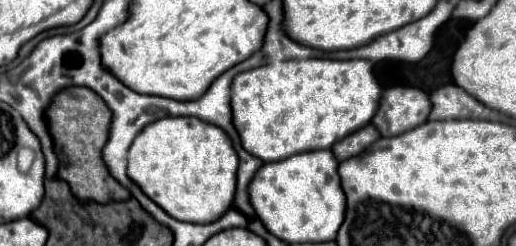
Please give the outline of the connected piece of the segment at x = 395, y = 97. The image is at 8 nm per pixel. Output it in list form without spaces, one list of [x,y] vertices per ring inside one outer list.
[[[392,85],[384,89],[372,123],[378,127],[382,137],[394,137],[422,125],[430,111],[432,103],[428,101],[426,91],[418,87]]]

